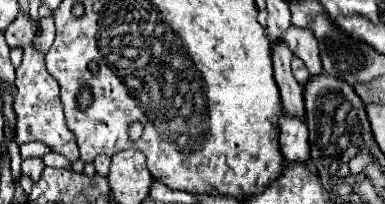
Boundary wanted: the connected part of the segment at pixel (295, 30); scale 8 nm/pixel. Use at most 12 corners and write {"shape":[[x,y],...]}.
{"shape":[[291,24],[285,42],[305,62],[321,74],[317,40],[309,28]]}

